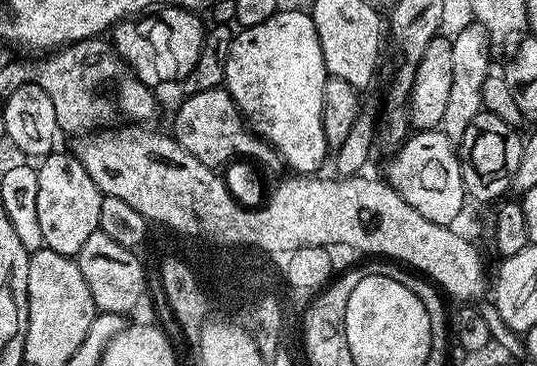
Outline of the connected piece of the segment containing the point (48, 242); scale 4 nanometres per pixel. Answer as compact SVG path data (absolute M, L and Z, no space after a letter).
M53 151L42 161L45 162L38 164L36 170L39 175L39 227L43 231L43 246L51 251L59 251L59 255L64 257L76 258L83 243L87 243L87 238L98 232L99 207L103 195L99 187L95 187L95 179L87 175L87 167L83 167L83 163L79 163L79 159L74 157L72 152Z

